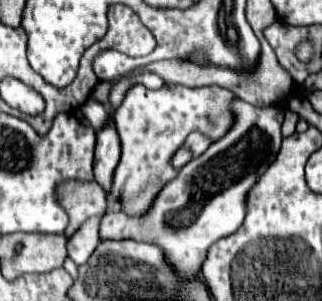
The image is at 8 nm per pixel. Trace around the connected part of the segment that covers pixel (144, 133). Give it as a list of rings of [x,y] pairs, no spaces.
[[[141,83],[131,87],[119,105],[119,111],[111,115],[121,139],[121,161],[115,169],[111,193],[121,197],[123,211],[141,215],[151,207],[151,199],[159,189],[171,181],[177,171],[171,167],[173,153],[183,145],[185,137],[193,131],[193,121],[217,121],[219,105],[231,105],[237,95],[219,85],[185,87],[163,85],[161,89],[147,89]]]

